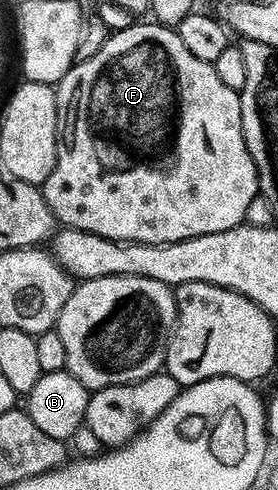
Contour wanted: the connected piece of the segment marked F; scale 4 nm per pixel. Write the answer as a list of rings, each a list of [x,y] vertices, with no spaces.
[[[146,21],[131,22],[128,29],[107,34],[102,47],[96,48],[87,59],[79,58],[56,84],[54,100],[58,114],[58,156],[52,173],[41,184],[42,196],[48,201],[55,220],[63,228],[92,233],[96,237],[108,237],[121,243],[175,243],[237,227],[245,220],[248,205],[252,205],[252,201],[260,195],[258,170],[248,153],[242,132],[239,92],[220,81],[213,63],[192,57],[188,45],[180,41],[173,26],[157,21],[142,22]]]

